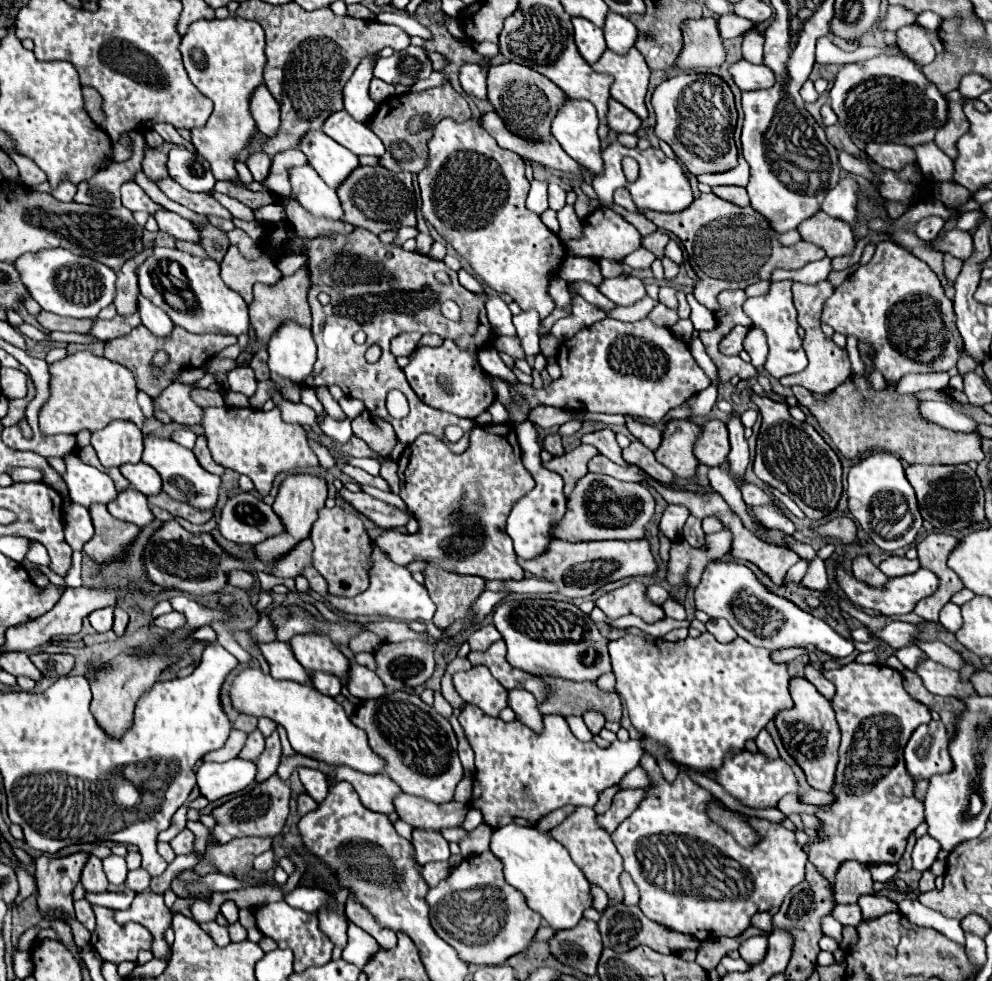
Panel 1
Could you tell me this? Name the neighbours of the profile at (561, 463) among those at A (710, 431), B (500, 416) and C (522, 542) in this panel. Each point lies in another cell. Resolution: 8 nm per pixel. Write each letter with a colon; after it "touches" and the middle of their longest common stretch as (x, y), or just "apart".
A: apart
B: apart
C: touches (556, 473)

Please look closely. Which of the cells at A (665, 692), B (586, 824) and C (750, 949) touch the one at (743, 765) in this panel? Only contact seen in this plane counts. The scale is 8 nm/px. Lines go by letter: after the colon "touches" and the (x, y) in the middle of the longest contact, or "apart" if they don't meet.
A: touches (727, 756)
B: apart
C: apart

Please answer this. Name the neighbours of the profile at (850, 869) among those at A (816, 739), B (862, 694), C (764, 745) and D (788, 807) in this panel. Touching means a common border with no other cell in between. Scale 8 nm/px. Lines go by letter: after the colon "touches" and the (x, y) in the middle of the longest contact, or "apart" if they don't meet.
A: apart
B: touches (844, 863)
C: apart
D: apart

